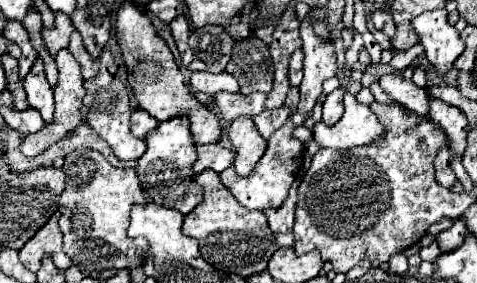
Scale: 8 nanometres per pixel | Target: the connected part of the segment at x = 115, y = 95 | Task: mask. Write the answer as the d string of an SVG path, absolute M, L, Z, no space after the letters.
M103 50L101 56L97 58L99 62L99 74L91 80L85 80L85 98L83 104L89 108L87 112L87 124L111 146L113 154L119 160L137 160L143 152L145 152L145 142L141 138L131 136L129 132L129 114L131 114L131 106L127 100L127 90L121 84L121 80L117 80L117 64L111 56L109 50Z

